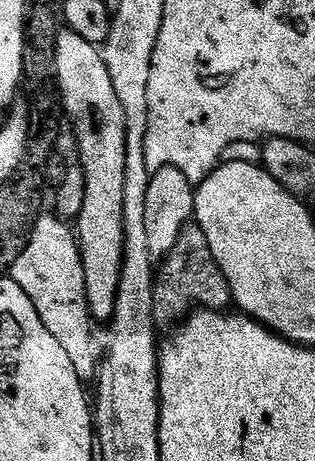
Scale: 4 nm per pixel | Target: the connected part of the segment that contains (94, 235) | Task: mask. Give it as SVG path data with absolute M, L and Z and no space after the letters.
M68 30L57 33L55 50L55 81L59 104L65 107L65 116L73 127L77 139L77 152L81 155L79 166L85 175L83 210L75 221L75 235L81 250L81 269L85 272L85 297L89 303L89 315L97 322L108 322L115 314L115 298L119 294L119 274L125 257L125 223L123 222L123 178L127 170L127 126L123 106L115 98L115 86L111 86L111 74L107 74L105 57L98 45L79 38Z

